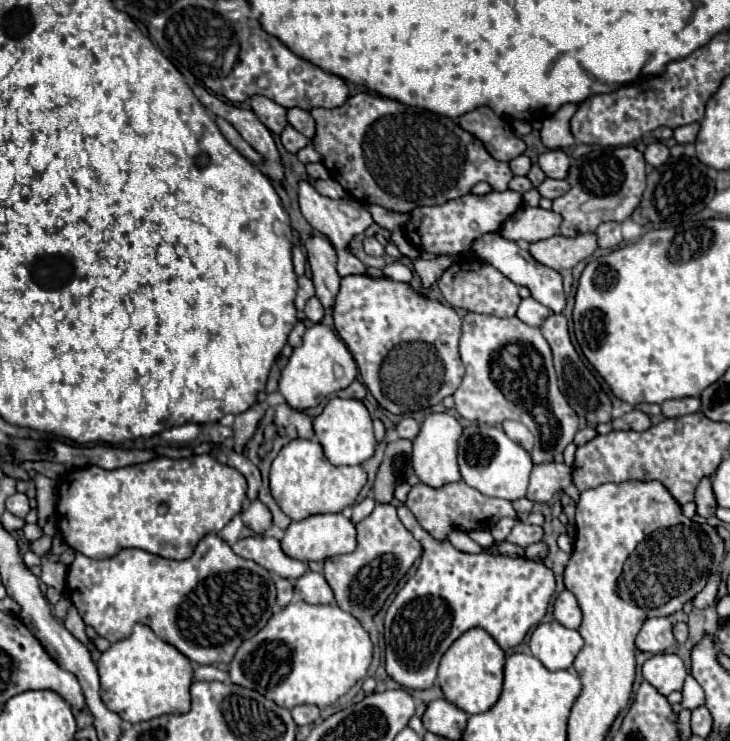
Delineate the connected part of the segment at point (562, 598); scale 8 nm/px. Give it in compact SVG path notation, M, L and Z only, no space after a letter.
M562 591L554 603L554 617L568 629L578 629L582 623L582 611L576 597L570 591Z

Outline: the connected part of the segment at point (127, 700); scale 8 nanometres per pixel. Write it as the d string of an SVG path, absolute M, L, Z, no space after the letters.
M136 625L132 635L116 641L106 649L98 663L100 695L104 705L118 713L124 721L140 723L158 715L182 715L190 711L190 685L194 681L194 665L176 647L162 641L146 625Z

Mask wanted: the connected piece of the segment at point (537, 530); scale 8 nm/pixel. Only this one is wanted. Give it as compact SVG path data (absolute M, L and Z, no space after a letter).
M518 519L506 541L516 543L520 547L528 547L528 545L540 541L542 537L544 537L544 529L540 525L528 525L528 523L524 523L524 521Z

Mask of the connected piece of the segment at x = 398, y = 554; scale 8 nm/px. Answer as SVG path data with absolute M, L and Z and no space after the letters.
M376 505L372 515L356 525L358 547L348 555L334 555L324 561L324 579L334 591L336 605L352 613L356 619L374 617L396 589L400 579L408 573L414 561L422 555L422 545L402 525L392 505Z

